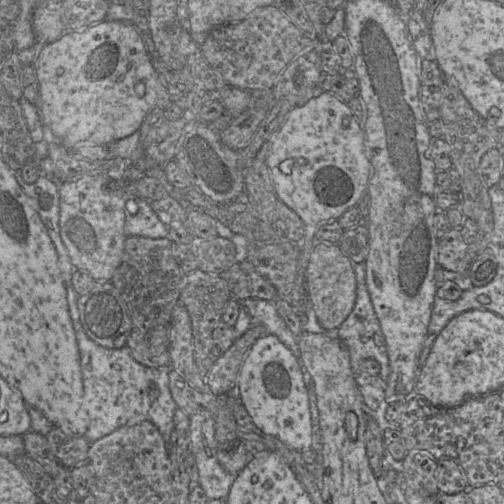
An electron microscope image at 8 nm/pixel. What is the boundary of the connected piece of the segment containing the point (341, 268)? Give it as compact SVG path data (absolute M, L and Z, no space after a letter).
M315 244L305 271L305 289L321 326L327 332L337 332L353 310L356 300L353 263L341 250L339 244Z

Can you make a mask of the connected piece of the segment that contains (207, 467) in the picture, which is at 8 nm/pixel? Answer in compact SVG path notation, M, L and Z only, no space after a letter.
M203 415L189 419L189 452L197 462L198 483L208 499L227 499L236 475L226 472L217 459L214 419Z

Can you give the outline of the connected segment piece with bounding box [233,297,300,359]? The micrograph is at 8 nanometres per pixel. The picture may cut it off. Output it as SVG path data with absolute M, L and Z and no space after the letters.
M246 298L240 301L240 312L235 323L235 339L250 328L262 325L268 334L273 334L299 359L298 336L295 336L278 313L275 302L259 298Z

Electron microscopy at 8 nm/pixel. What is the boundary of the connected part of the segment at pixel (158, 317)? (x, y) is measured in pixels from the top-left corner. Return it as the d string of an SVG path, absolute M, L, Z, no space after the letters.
M127 236L122 260L111 281L125 301L131 319L126 347L135 361L143 366L170 367L172 310L179 299L183 275L173 257L173 242L169 238Z

